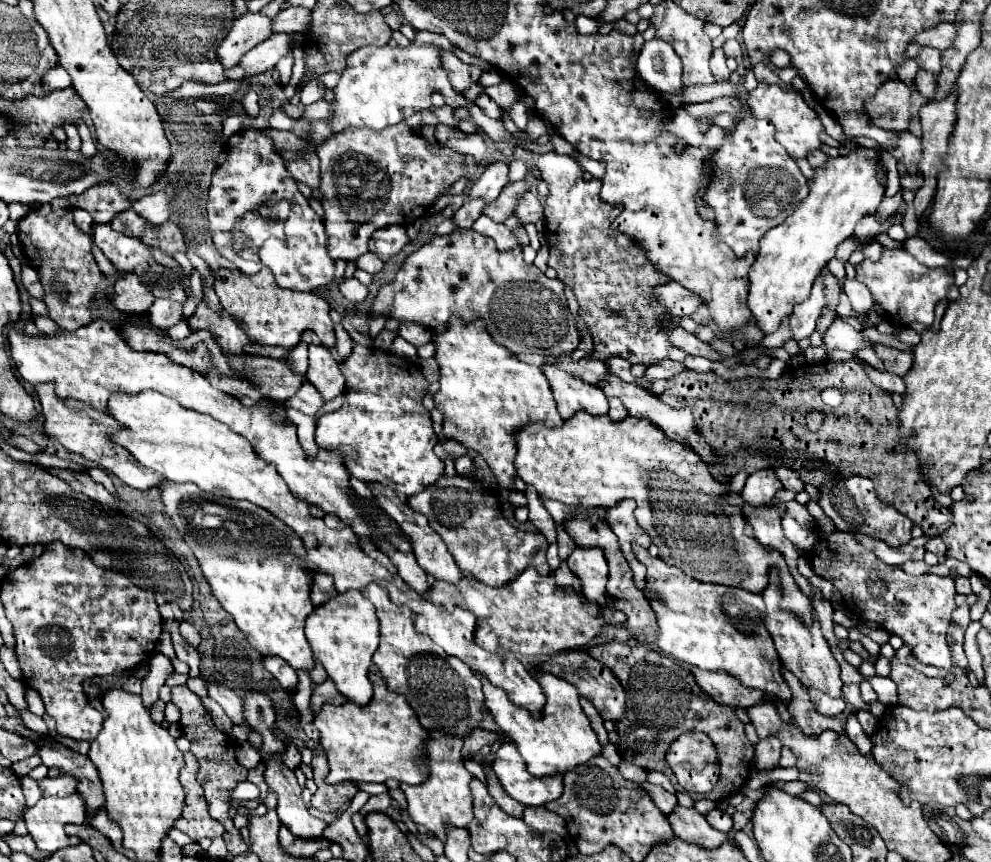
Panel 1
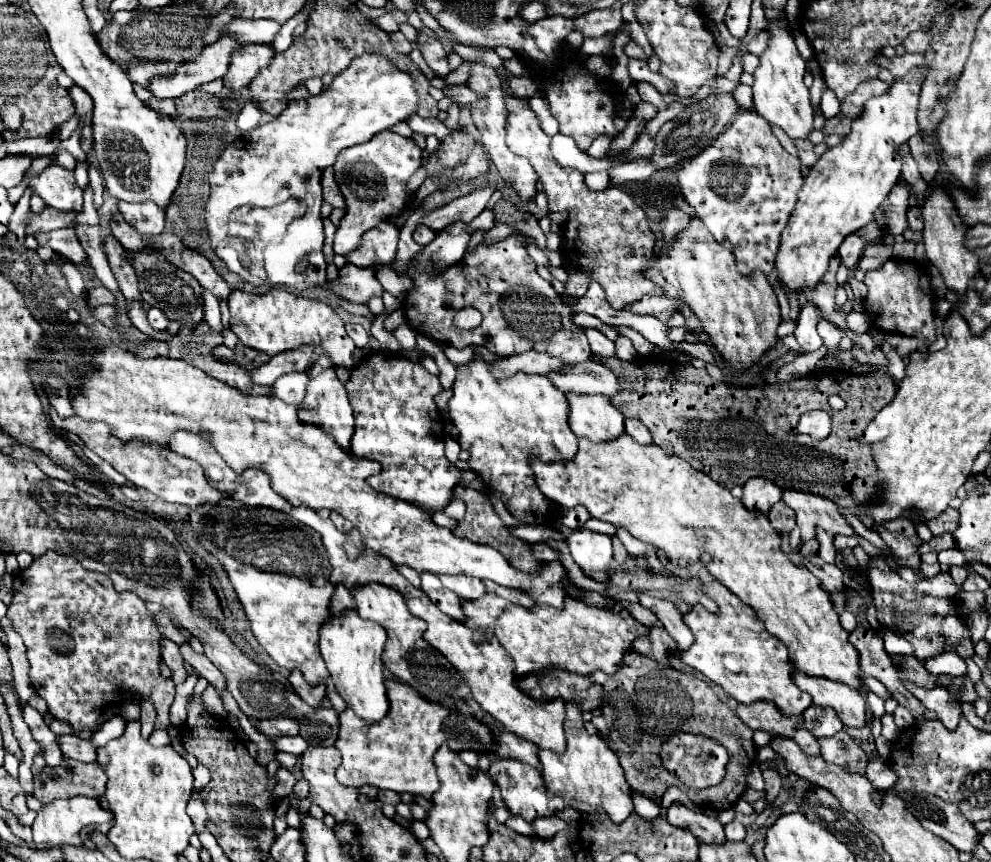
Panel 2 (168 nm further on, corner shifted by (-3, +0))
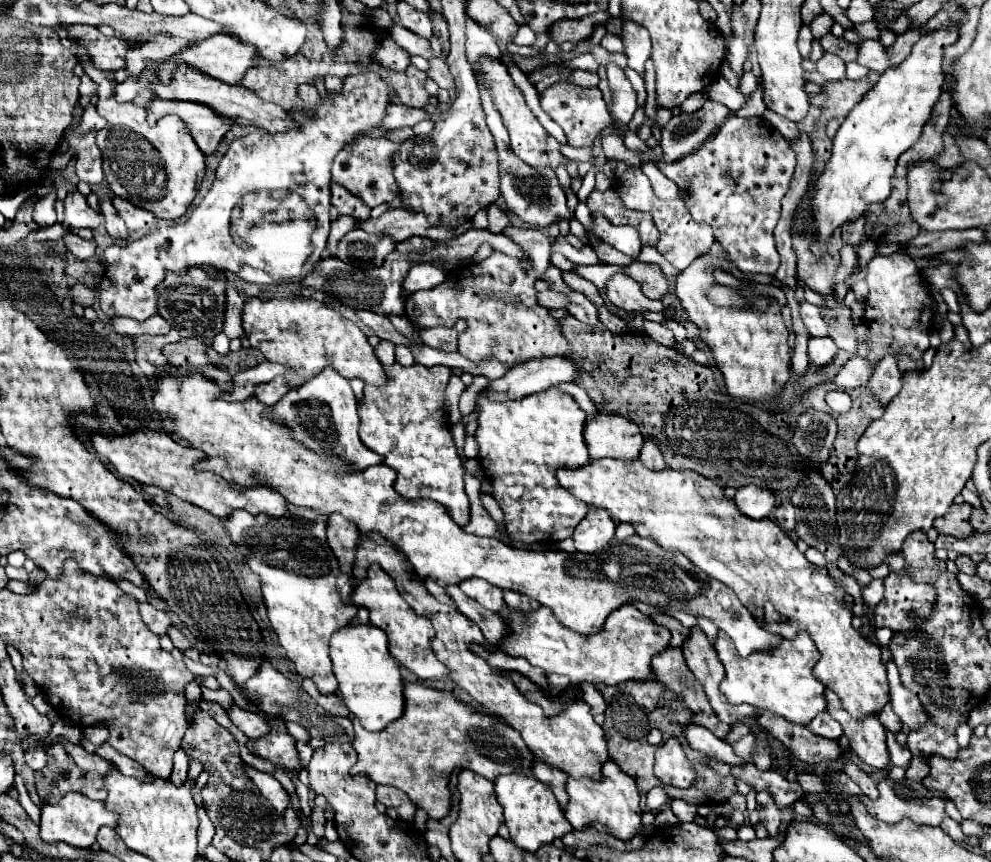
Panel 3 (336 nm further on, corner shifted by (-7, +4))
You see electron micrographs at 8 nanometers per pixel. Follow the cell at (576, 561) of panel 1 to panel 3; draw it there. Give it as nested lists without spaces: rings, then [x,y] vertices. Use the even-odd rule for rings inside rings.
[[[595,511],[589,513],[573,533],[575,549],[581,553],[595,553],[603,549],[615,533],[615,523],[611,521],[607,511]]]

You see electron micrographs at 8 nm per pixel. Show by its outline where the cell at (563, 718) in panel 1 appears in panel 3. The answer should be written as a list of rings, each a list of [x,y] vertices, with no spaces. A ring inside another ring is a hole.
[[[615,761],[603,763],[601,779],[571,779],[567,777],[567,807],[563,809],[565,819],[573,825],[573,829],[587,829],[593,821],[603,823],[615,837],[631,839],[635,831],[641,827],[641,807],[639,807],[639,791],[635,779],[623,773]]]

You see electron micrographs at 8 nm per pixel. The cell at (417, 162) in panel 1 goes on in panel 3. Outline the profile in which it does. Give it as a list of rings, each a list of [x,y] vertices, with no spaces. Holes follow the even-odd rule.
[[[361,137],[355,143],[343,147],[333,161],[333,179],[343,185],[347,191],[363,199],[367,207],[375,207],[379,203],[391,203],[399,197],[399,187],[393,177],[393,155],[399,151],[399,143],[391,141],[389,137]]]

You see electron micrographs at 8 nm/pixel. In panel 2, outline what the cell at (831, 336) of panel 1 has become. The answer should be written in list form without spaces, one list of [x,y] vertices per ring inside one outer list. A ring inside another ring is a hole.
[[[819,319],[819,323],[817,323],[817,333],[821,335],[821,339],[823,339],[823,343],[825,343],[825,347],[827,349],[835,349],[837,345],[839,345],[839,341],[841,341],[841,329],[837,329],[831,321],[827,321],[827,319]]]

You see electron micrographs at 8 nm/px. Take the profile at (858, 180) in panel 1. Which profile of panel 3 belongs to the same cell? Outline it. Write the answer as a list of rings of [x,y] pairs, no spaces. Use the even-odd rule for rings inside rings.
[[[957,27],[923,33],[911,55],[897,67],[887,69],[875,87],[855,105],[851,115],[841,123],[831,157],[813,185],[811,219],[815,219],[815,239],[811,251],[817,259],[829,249],[831,235],[845,223],[865,215],[869,203],[883,203],[891,193],[891,177],[897,157],[919,139],[931,109],[941,95],[943,49],[957,41]]]

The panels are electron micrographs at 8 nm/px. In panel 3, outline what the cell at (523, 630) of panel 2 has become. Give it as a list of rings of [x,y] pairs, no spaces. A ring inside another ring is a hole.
[[[623,605],[619,611],[613,611],[603,631],[595,635],[579,635],[563,627],[547,607],[539,607],[527,613],[515,611],[515,615],[507,619],[505,643],[499,643],[499,649],[513,657],[525,657],[531,665],[541,667],[547,677],[549,695],[557,697],[571,687],[571,683],[617,685],[629,679],[647,679],[651,657],[669,645],[669,637],[669,629],[655,625],[651,617],[643,615],[633,605]]]

